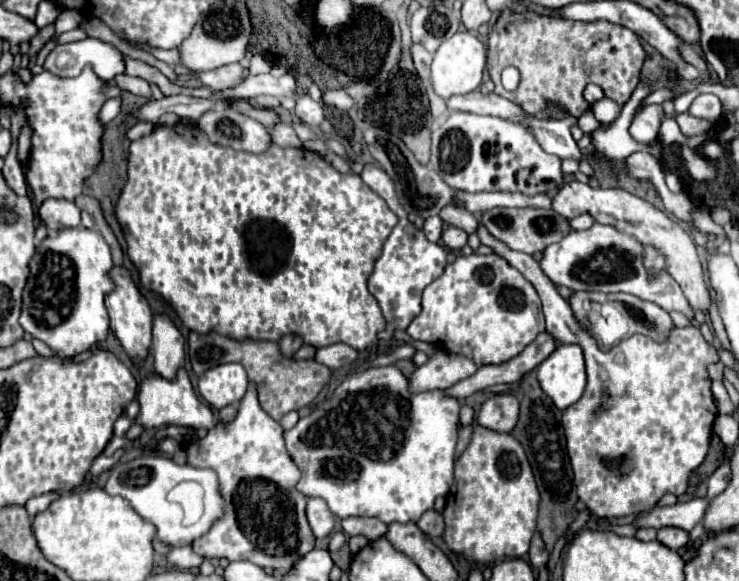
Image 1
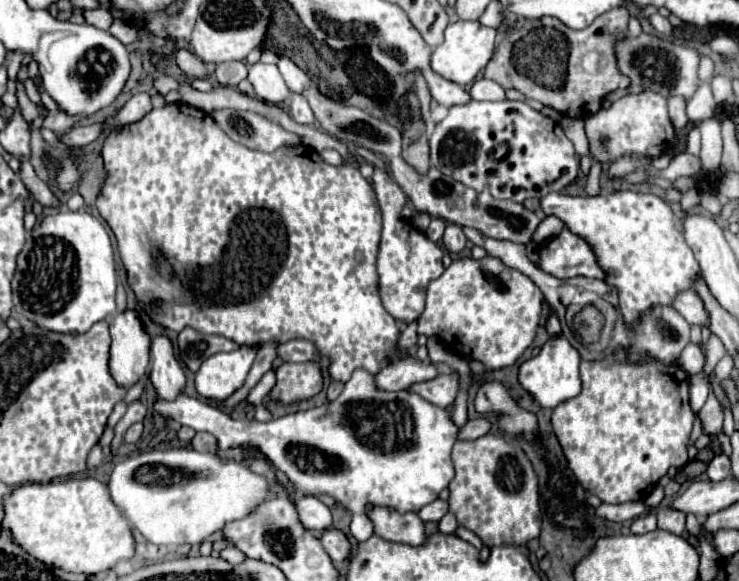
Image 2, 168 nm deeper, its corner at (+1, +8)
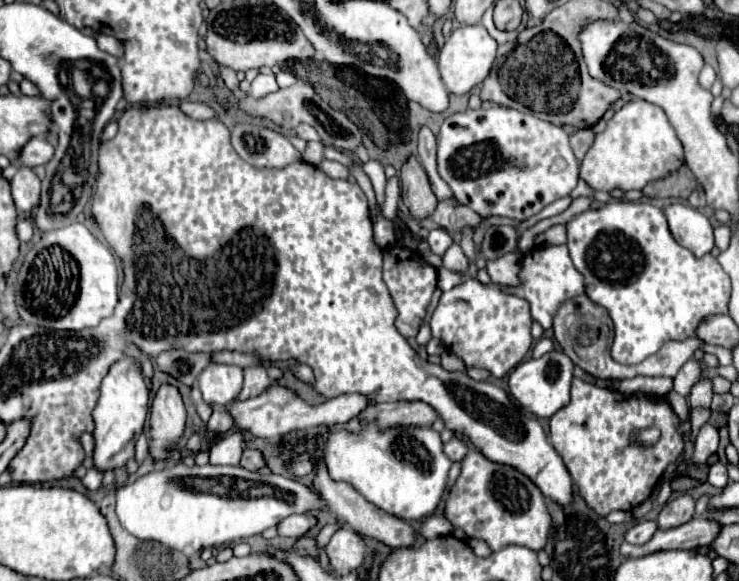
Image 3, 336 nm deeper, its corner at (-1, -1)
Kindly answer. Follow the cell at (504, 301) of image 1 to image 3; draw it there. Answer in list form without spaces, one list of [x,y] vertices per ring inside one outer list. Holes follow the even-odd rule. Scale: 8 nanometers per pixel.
[[[467,279],[465,283],[453,287],[451,291],[443,291],[437,309],[431,315],[429,327],[433,337],[437,337],[447,351],[455,353],[459,359],[463,359],[463,363],[467,367],[477,367],[477,369],[487,369],[493,377],[503,377],[507,375],[511,369],[515,369],[525,353],[531,347],[531,313],[527,311],[527,303],[523,303],[523,299],[515,297],[515,295],[507,295],[501,291],[499,285],[491,283],[491,285],[481,285],[477,279]]]

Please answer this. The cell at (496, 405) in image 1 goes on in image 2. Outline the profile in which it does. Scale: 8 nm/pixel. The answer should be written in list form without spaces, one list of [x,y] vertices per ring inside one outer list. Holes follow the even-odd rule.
[[[479,416],[475,420],[469,420],[463,428],[459,428],[459,438],[473,440],[473,438],[485,436],[487,432],[491,432],[491,420],[487,416]]]

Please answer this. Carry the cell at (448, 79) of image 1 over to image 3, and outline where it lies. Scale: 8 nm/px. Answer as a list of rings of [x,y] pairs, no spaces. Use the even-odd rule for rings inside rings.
[[[469,25],[469,27],[455,29],[437,55],[439,75],[445,83],[445,87],[449,89],[449,93],[465,95],[475,85],[479,85],[489,75],[489,69],[495,61],[495,51],[497,51],[497,41],[487,33],[487,29],[483,25]]]

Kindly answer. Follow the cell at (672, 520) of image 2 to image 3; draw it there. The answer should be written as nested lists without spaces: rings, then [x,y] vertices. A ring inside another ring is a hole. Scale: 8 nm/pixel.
[[[679,495],[665,503],[661,509],[657,523],[661,529],[671,529],[687,523],[695,515],[695,499],[691,495]]]

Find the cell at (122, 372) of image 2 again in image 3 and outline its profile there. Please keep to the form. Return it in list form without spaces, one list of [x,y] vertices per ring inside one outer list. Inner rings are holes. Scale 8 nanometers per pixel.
[[[125,357],[115,363],[109,375],[101,383],[101,397],[93,411],[93,467],[107,473],[127,465],[129,459],[135,455],[135,441],[143,431],[145,417],[149,411],[149,391],[145,387],[143,375],[133,359]]]

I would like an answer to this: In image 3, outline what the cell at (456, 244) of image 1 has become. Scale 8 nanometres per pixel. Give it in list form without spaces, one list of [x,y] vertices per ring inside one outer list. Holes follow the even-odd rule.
[[[453,243],[447,253],[443,255],[443,267],[449,269],[449,271],[455,271],[455,273],[465,273],[467,271],[467,259],[461,251],[461,247],[457,243]]]

